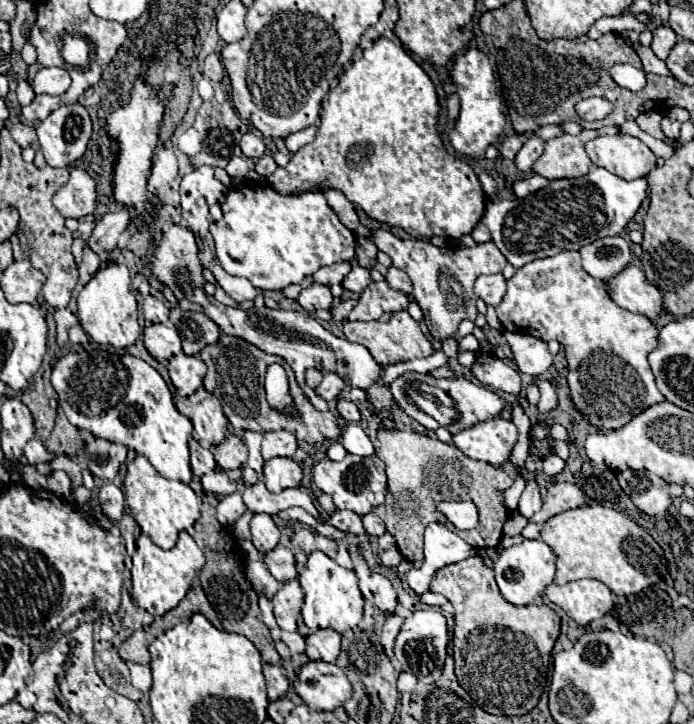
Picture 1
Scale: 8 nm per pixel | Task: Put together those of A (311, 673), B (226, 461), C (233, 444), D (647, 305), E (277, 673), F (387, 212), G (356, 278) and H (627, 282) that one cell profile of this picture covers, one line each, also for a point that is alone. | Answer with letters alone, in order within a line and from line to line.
A
B C
D H
E
F
G

